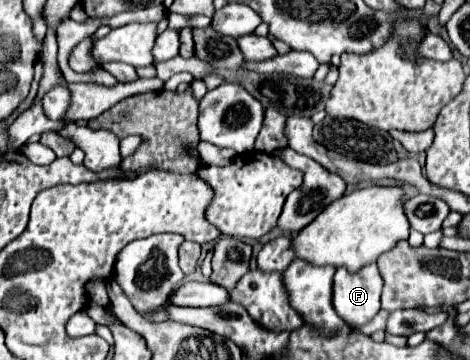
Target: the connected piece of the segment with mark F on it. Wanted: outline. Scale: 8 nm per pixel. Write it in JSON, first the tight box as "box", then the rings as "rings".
{"box":[332,264,382,326],"rings":[[[368,264],[368,268],[358,274],[346,272],[346,268],[338,268],[334,274],[334,294],[332,304],[336,314],[350,326],[368,324],[380,310],[380,292],[382,292],[382,276],[376,264]]]}

